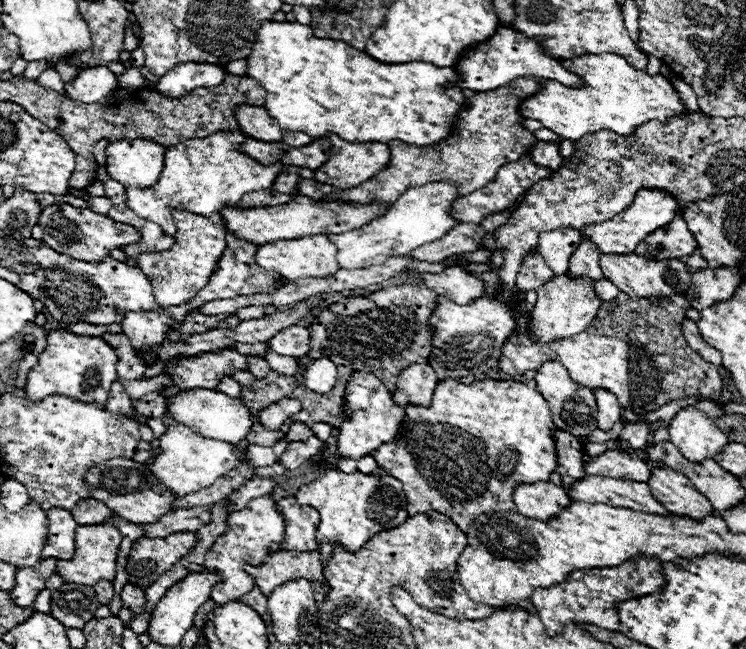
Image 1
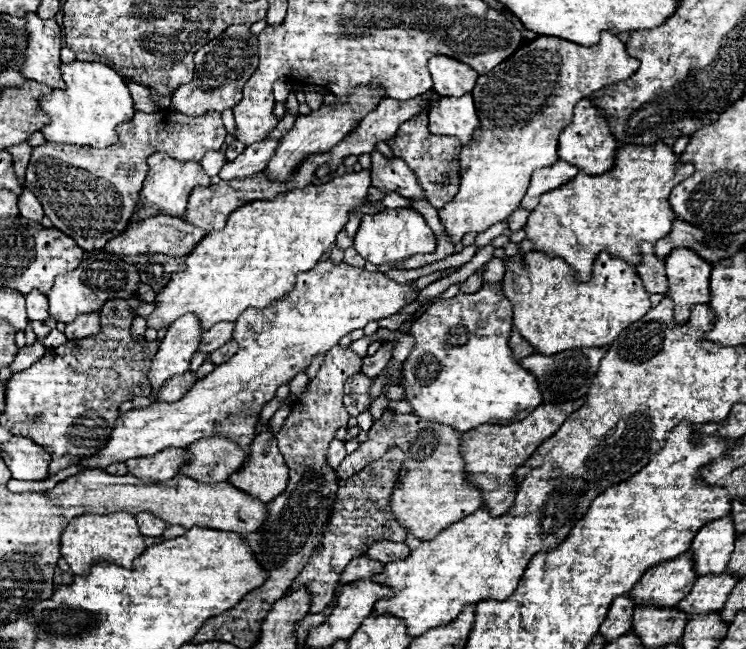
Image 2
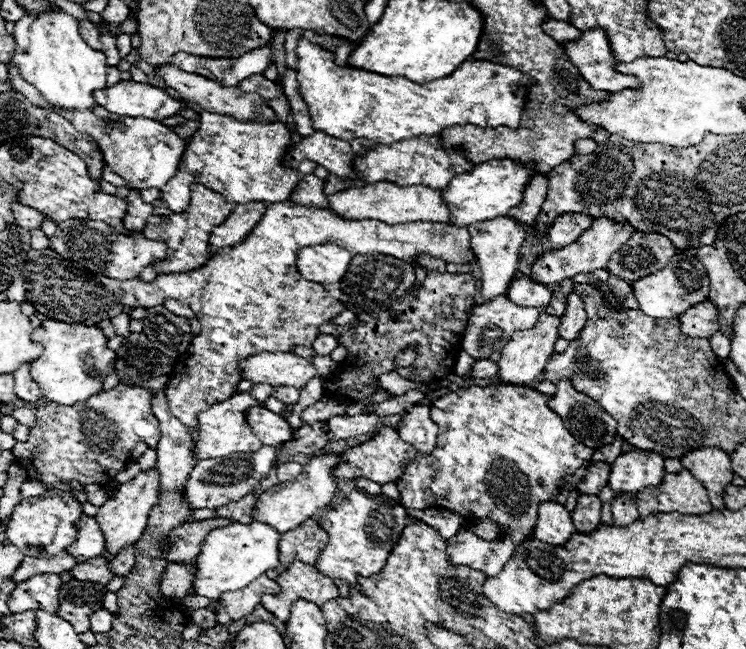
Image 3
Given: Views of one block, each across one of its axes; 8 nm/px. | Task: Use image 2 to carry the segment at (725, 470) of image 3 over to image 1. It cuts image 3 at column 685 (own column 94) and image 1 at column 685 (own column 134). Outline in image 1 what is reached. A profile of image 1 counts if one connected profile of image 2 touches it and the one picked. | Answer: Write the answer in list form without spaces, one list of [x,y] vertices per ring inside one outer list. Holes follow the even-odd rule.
[[[690,406],[672,418],[668,430],[670,442],[692,462],[712,458],[722,446],[728,444],[726,434],[722,434],[702,410]]]

